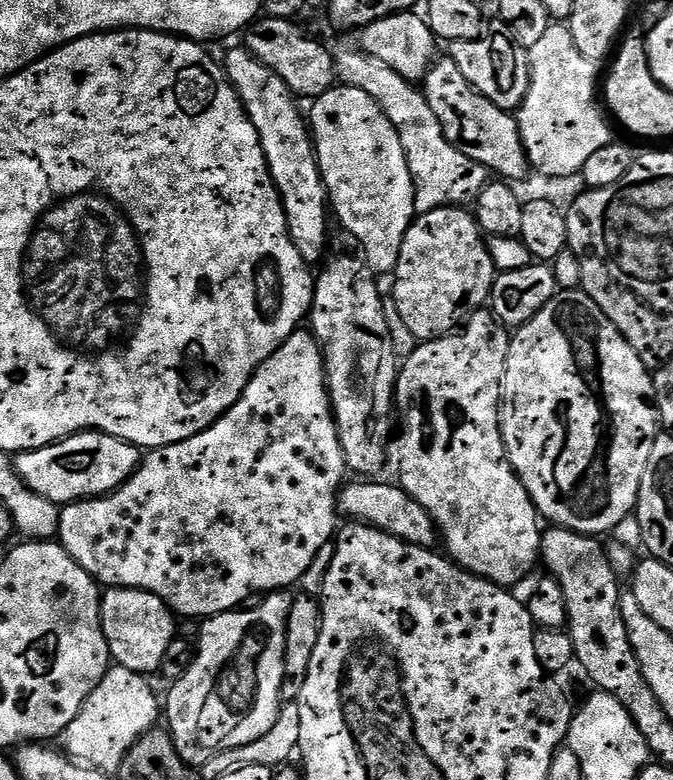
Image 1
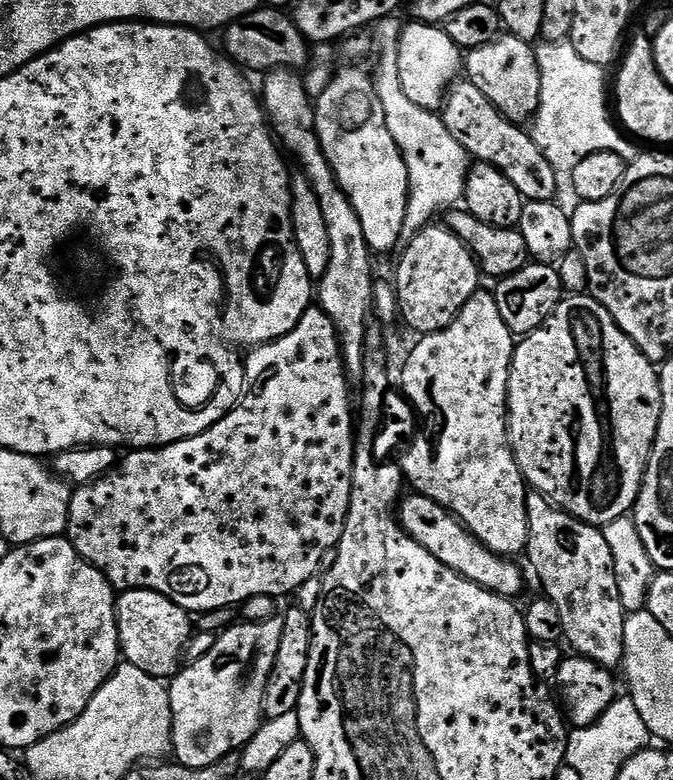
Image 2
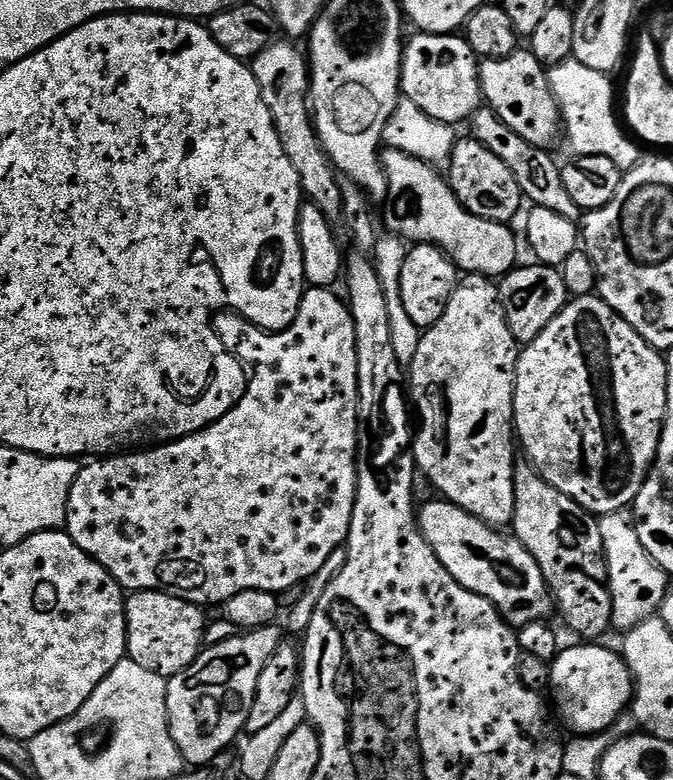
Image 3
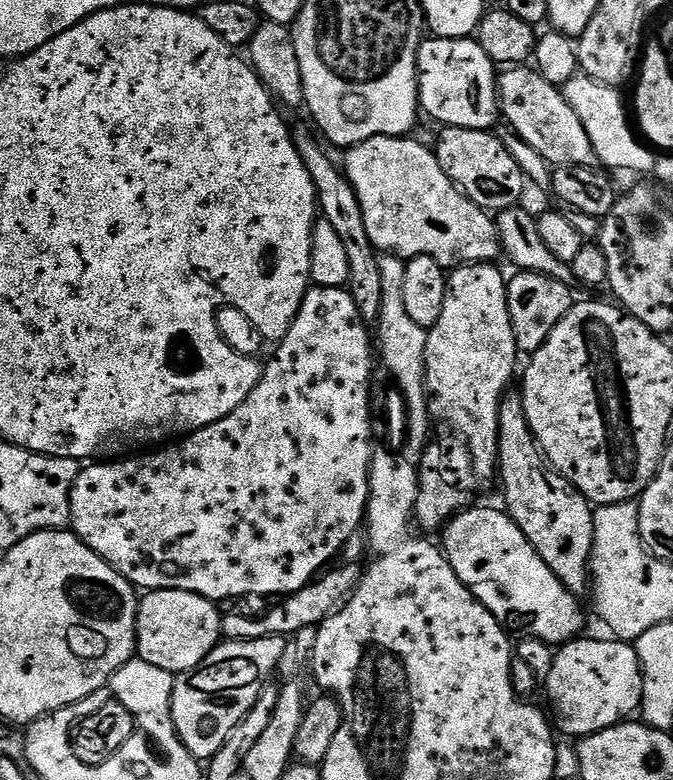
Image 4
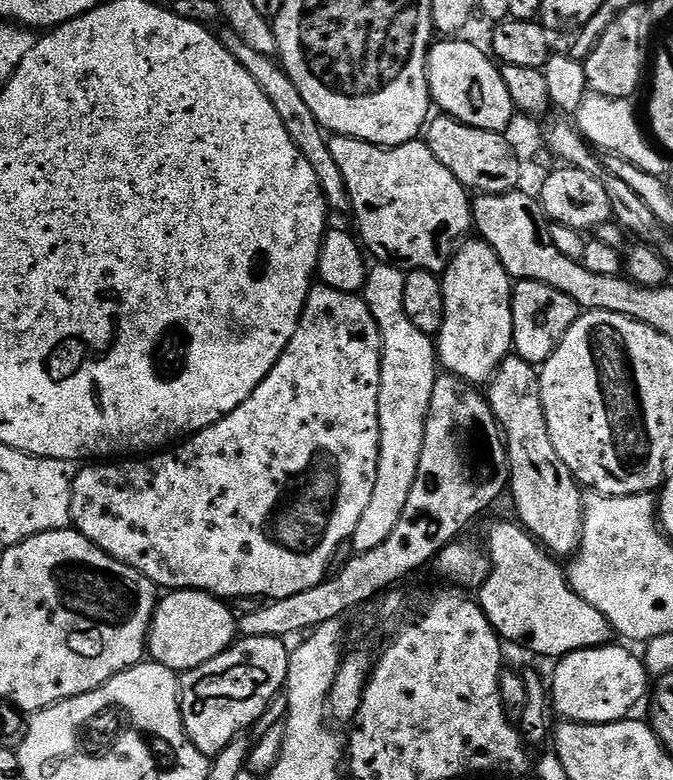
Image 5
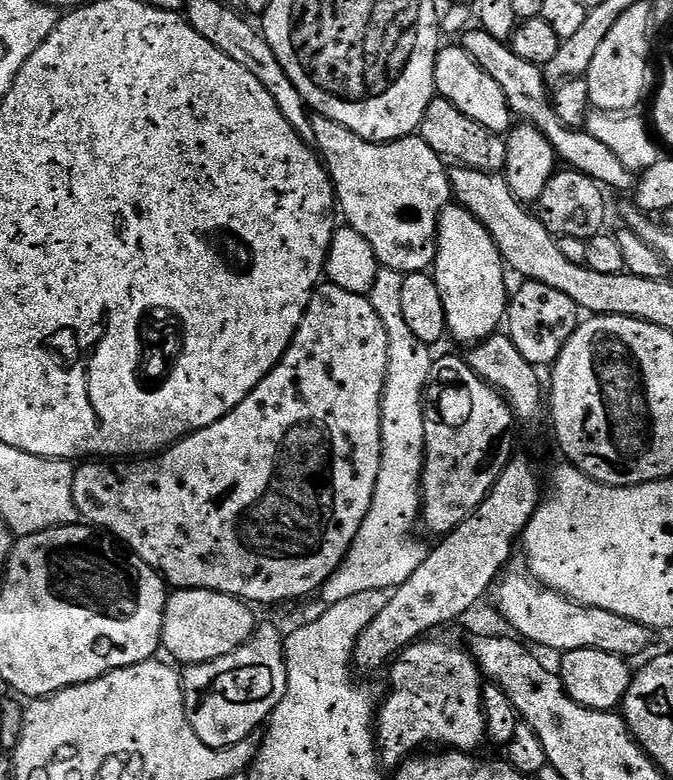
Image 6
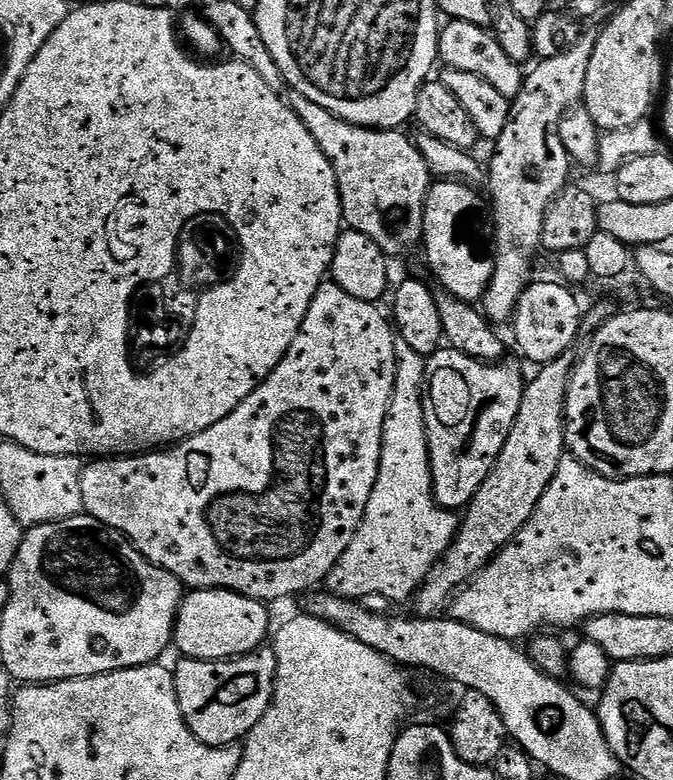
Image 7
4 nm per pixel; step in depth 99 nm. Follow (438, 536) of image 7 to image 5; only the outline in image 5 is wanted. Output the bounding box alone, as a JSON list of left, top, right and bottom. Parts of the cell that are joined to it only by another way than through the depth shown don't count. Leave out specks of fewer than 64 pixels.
[350,263,438,553]

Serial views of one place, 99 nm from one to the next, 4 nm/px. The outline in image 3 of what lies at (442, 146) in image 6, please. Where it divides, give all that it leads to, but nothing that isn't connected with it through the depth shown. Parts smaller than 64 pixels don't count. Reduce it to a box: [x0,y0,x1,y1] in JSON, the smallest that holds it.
[446,138,522,224]

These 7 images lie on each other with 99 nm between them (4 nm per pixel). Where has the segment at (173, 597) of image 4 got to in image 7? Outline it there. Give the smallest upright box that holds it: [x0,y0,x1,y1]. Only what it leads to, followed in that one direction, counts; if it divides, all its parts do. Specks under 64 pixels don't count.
[174,588,269,660]

